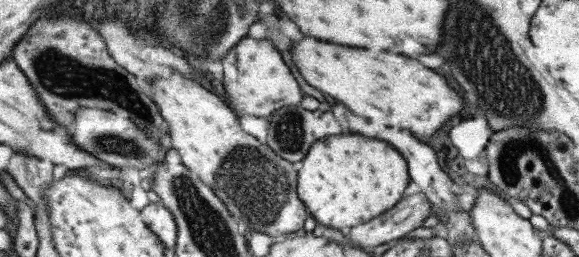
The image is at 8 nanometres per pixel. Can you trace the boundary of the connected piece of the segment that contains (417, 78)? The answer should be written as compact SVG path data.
M305 36L293 42L289 63L313 88L337 98L341 104L355 110L355 114L385 126L407 128L431 136L463 110L461 96L445 78L419 64L419 60L401 54L335 46Z

